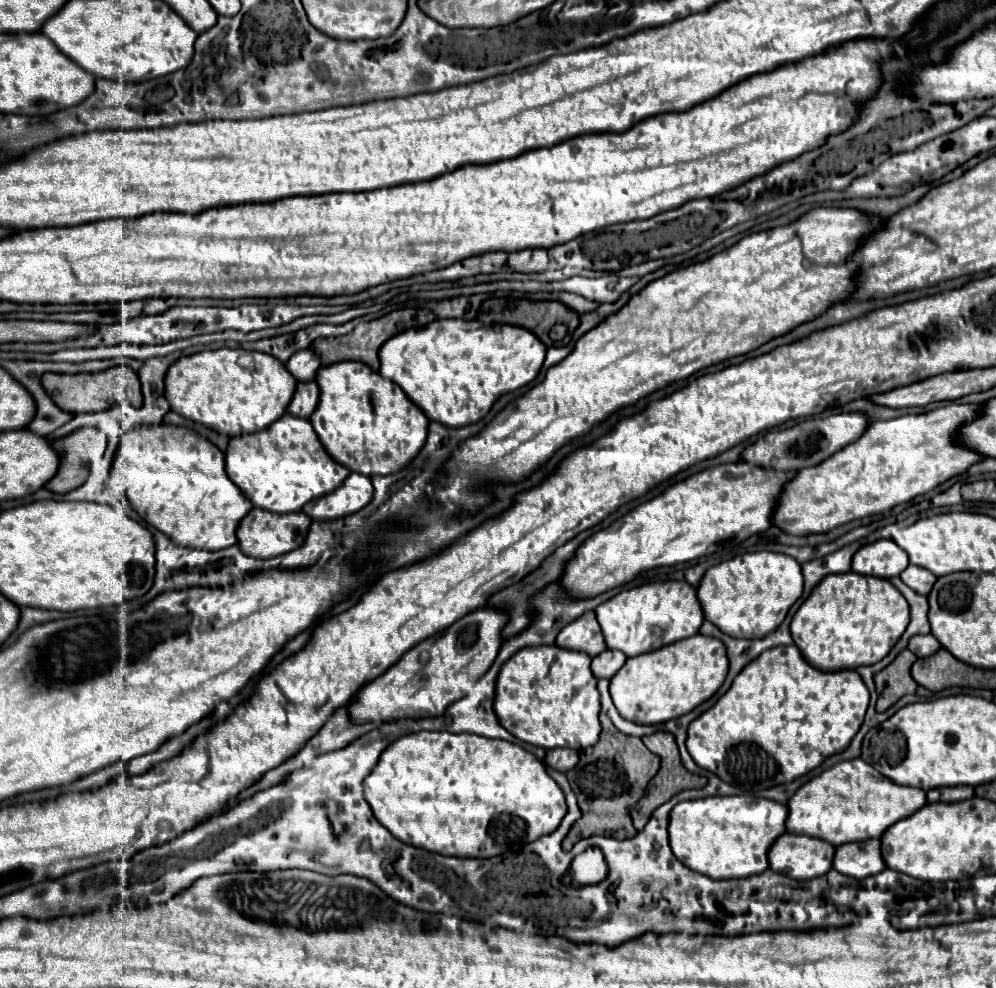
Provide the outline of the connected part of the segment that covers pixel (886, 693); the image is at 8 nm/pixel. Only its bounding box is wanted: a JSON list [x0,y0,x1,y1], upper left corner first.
[874,648,918,712]

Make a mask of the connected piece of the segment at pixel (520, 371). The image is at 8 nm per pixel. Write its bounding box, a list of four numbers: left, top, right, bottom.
[380,318,546,428]

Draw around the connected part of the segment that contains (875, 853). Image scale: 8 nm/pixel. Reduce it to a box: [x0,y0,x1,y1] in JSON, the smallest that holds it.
[834,840,886,880]

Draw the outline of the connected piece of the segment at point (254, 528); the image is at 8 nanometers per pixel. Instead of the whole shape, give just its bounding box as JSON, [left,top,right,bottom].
[236,508,312,558]

